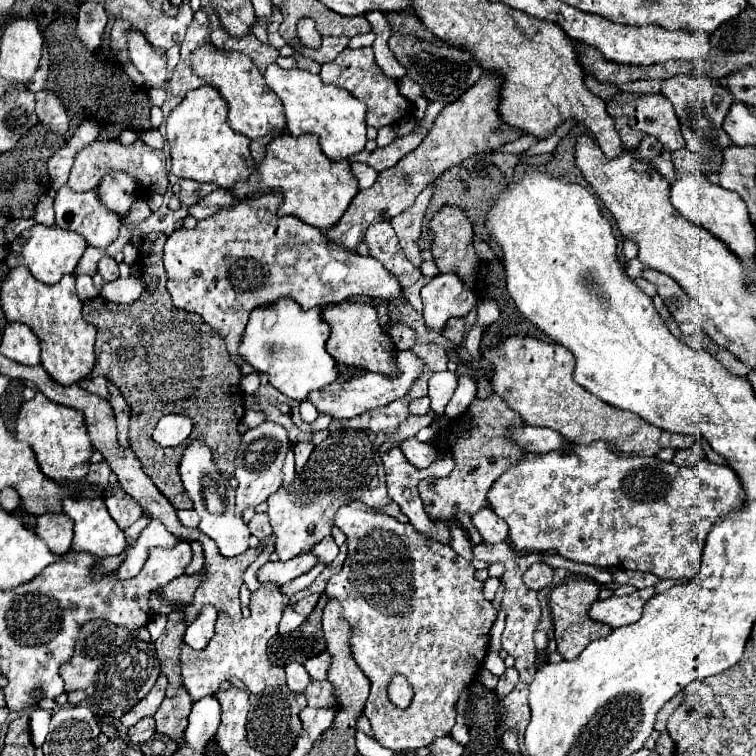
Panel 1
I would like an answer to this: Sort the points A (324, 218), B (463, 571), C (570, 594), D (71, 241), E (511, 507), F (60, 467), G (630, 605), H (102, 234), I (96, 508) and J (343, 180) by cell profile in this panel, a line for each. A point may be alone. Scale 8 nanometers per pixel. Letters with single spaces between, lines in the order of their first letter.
A J
B
C
D
E
F
G
H
I

